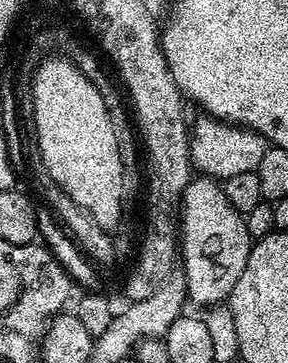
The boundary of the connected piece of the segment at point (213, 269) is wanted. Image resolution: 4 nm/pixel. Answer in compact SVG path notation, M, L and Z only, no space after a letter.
M207 177L189 179L184 190L184 200L180 203L180 257L184 260L187 298L192 303L201 303L204 309L223 304L231 295L238 277L242 277L242 269L246 269L253 242L244 224L244 216L236 212L234 205L230 205L223 186L217 180Z

